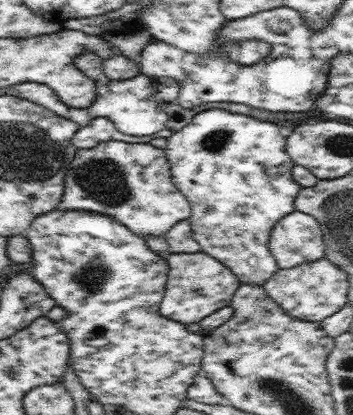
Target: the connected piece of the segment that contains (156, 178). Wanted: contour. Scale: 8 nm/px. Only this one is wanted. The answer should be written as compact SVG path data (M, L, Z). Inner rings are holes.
M118 140L105 141L90 149L77 150L65 173L64 193L59 207L106 214L140 237L163 236L179 221L191 216L191 205L187 197L172 181L171 165L165 150L151 143L126 143Z

